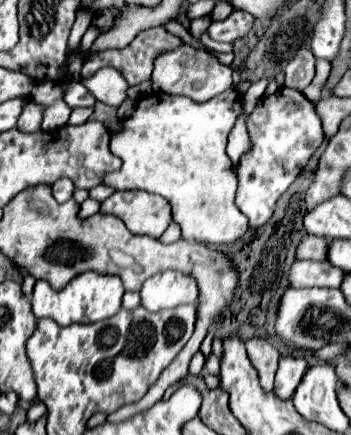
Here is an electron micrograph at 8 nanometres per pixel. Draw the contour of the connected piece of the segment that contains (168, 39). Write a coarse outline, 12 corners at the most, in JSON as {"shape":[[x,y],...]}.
{"shape":[[164,26],[140,32],[126,48],[92,54],[90,78],[114,66],[130,86],[150,78],[156,54],[182,46]]}

